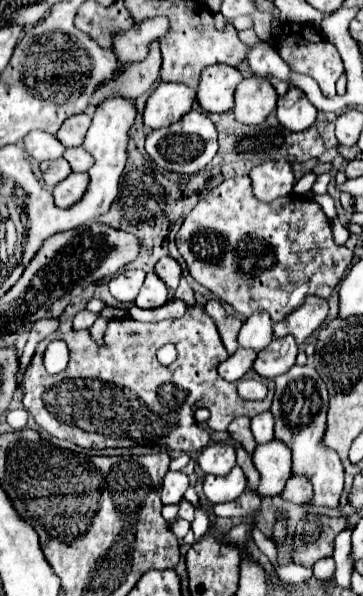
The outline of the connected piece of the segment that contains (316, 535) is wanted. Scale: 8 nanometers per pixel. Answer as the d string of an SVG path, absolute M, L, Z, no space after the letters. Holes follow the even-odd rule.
M306 514L294 534L296 534L296 550L292 554L294 562L312 566L316 560L326 558L332 554L332 540L340 530L344 530L346 520L344 518L330 518L330 516L320 516L320 514ZM316 524L318 530L316 530Z

